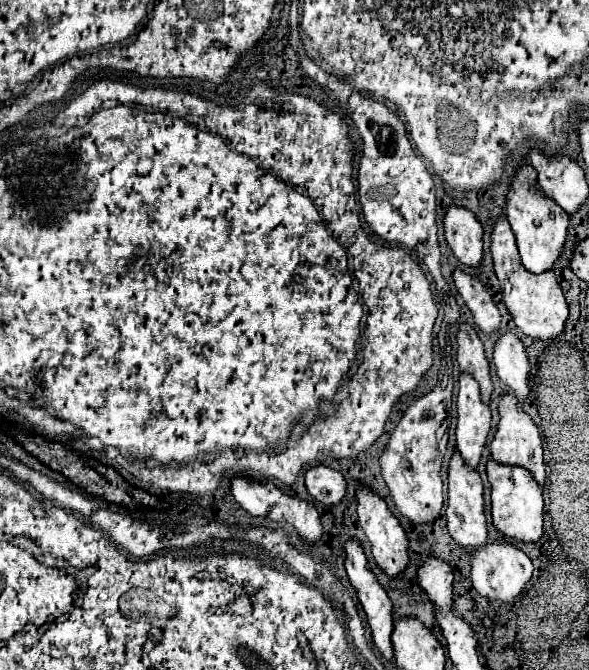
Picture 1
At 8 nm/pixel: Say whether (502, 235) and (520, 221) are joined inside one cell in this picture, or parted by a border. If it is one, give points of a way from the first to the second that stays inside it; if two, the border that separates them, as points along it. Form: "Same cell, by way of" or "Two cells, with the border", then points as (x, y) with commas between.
Two cells, with the border (506, 216), (506, 218), (509, 220), (511, 229), (515, 234), (516, 244), (523, 265), (529, 271), (532, 271), (536, 274), (548, 270), (553, 270)

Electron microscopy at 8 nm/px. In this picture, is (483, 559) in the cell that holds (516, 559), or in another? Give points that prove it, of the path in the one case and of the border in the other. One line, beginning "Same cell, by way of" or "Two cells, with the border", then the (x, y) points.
Same cell, by way of (499, 554)

